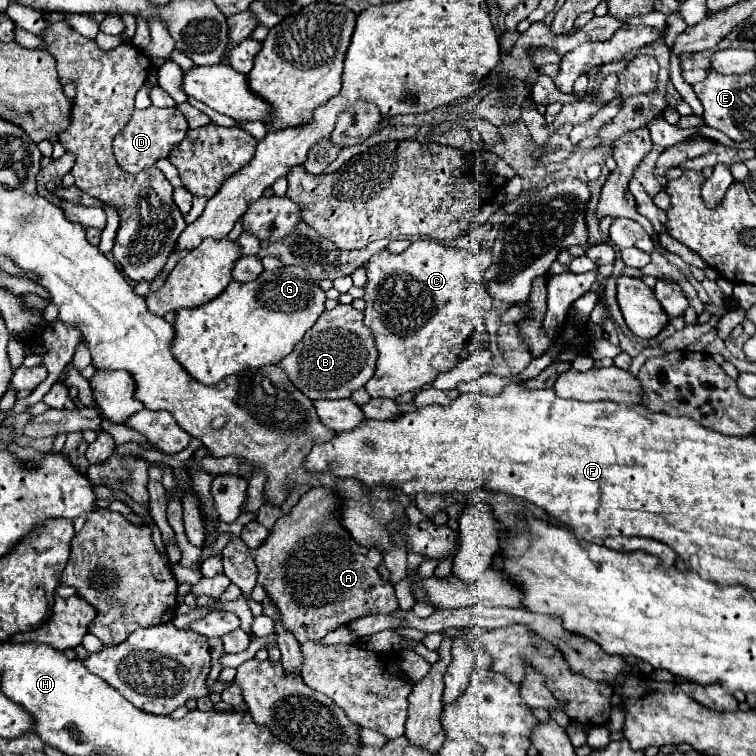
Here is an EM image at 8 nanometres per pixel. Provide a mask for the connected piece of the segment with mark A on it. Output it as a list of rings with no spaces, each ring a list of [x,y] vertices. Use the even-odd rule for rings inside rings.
[[[310,488],[298,504],[272,526],[270,536],[258,548],[250,550],[258,568],[258,584],[264,586],[278,606],[284,628],[292,632],[300,644],[320,640],[352,620],[380,612],[392,616],[398,610],[394,586],[378,572],[384,560],[382,552],[358,546],[338,524],[336,508],[338,498],[334,492]]]

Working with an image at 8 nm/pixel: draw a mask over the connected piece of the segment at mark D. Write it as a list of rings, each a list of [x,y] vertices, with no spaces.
[[[146,108],[146,110],[136,110],[132,114],[132,120],[128,122],[128,126],[118,134],[118,138],[114,142],[116,160],[130,174],[140,172],[144,168],[150,168],[154,164],[154,160],[158,160],[162,156],[168,156],[168,152],[172,150],[172,146],[176,146],[176,144],[182,142],[186,130],[188,130],[186,118],[176,108]]]

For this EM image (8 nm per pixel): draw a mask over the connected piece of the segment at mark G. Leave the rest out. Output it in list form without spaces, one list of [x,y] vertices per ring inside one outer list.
[[[282,266],[276,270],[264,270],[256,280],[240,284],[230,282],[228,288],[204,308],[192,308],[192,310],[178,310],[176,312],[176,336],[172,344],[172,352],[176,360],[186,368],[186,372],[196,378],[202,384],[216,384],[224,380],[226,376],[232,376],[242,370],[262,368],[270,364],[278,364],[284,356],[288,356],[294,346],[302,340],[308,328],[314,326],[318,316],[324,312],[326,294],[314,282],[304,268],[298,266]]]

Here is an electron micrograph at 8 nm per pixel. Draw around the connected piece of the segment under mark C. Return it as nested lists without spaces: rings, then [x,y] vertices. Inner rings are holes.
[[[434,240],[412,242],[402,254],[392,254],[388,248],[384,248],[376,252],[366,266],[368,282],[364,286],[364,324],[374,334],[378,362],[374,376],[364,388],[372,398],[398,398],[404,392],[416,392],[424,384],[434,382],[440,372],[446,372],[460,362],[462,350],[490,312],[486,306],[482,306],[484,270],[478,266],[478,260],[472,252],[444,246]]]

